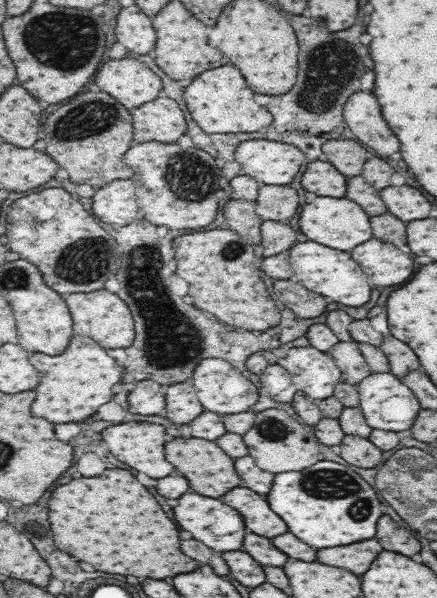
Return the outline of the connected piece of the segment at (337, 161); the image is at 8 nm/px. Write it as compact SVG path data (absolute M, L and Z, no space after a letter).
M330 137L322 145L322 151L329 157L327 161L335 165L345 177L361 175L365 161L373 157L369 151L365 151L360 142L337 137Z

